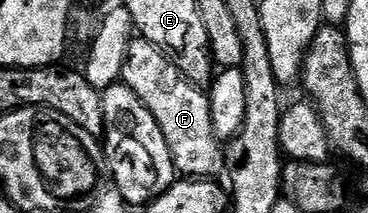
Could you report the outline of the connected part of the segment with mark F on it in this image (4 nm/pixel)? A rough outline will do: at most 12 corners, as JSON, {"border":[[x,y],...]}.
{"border":[[132,39],[121,80],[149,106],[180,177],[215,178],[225,148],[208,93]]}

